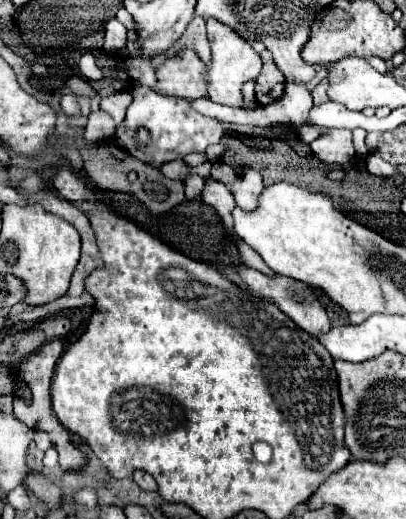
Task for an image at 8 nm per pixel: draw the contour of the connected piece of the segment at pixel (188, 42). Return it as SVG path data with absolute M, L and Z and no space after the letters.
M198 16L192 18L190 24L186 26L186 32L174 42L174 48L166 50L164 54L154 56L154 58L150 60L150 64L152 64L154 68L158 68L164 60L176 56L176 54L178 54L180 50L184 50L184 48L196 50L196 54L198 54L204 62L210 60L210 46L208 46L208 40L206 40L206 22L204 22L202 18L198 18Z

